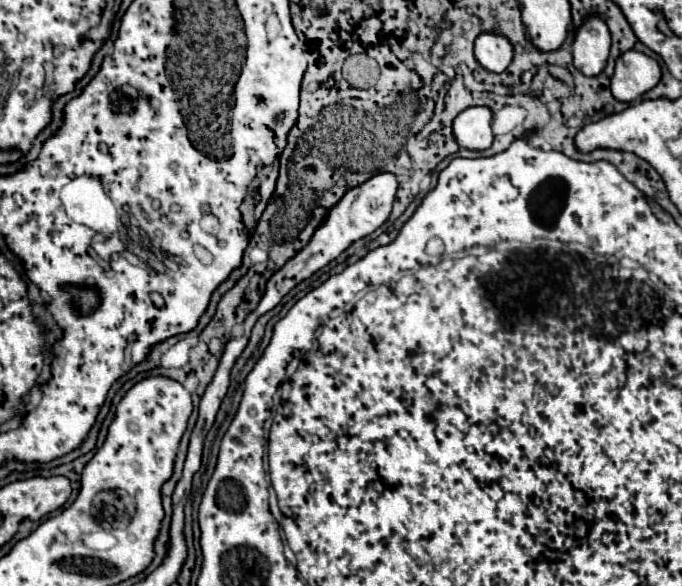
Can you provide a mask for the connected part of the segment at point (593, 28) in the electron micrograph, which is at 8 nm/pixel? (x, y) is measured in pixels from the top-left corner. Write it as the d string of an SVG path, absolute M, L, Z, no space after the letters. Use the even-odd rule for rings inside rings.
M592 13L576 29L572 43L574 67L584 75L598 75L606 65L608 53L610 53L608 25L598 13Z

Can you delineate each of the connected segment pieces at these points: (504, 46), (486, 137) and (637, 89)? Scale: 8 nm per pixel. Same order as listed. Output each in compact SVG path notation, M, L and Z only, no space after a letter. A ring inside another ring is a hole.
M484 31L476 37L474 53L484 69L488 69L492 73L502 73L512 61L514 47L508 41L508 37L500 35L500 33Z
M476 105L464 109L454 119L454 137L458 145L466 149L488 149L492 145L492 109L486 105Z
M630 49L616 59L610 89L618 101L632 103L656 87L660 79L660 65L652 57Z

